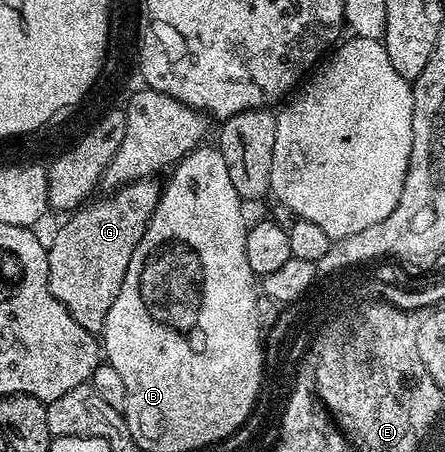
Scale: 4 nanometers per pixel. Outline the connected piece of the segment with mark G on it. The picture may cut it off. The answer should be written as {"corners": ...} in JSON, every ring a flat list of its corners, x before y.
{"corners":[[153,178,130,182,112,196,101,196,105,198,72,211,58,228,53,243,48,243,47,280,51,292,55,300,71,312,75,324,83,324,87,332,100,335,104,331,107,312,111,312,111,304,115,304,119,288,123,288,127,264,131,264,131,256,143,240,143,232,147,232,162,189,162,183]]}

